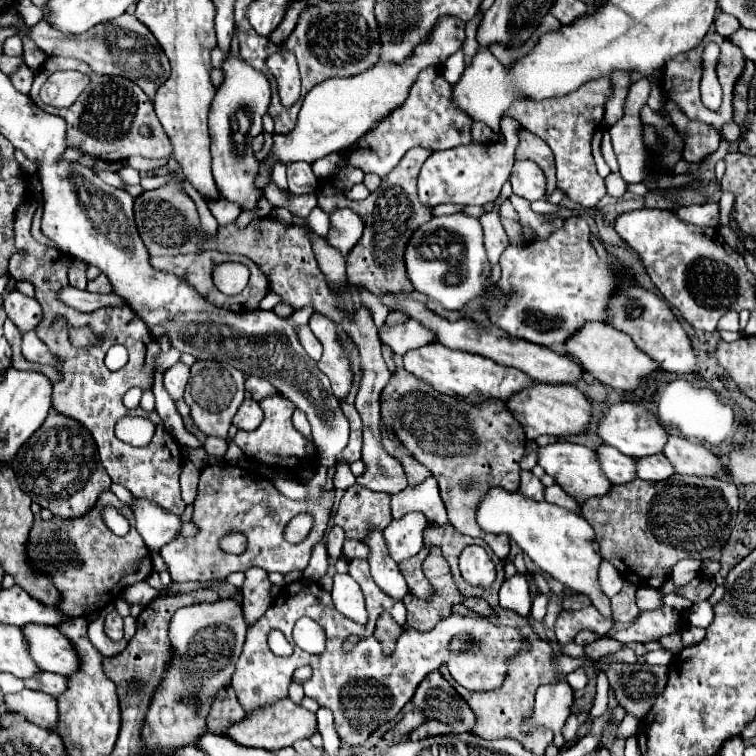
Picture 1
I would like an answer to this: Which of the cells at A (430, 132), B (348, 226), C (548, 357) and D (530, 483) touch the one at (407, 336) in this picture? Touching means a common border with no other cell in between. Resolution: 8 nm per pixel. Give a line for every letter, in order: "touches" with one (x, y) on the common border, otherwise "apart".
A: apart
B: apart
C: touches (426, 326)
D: apart

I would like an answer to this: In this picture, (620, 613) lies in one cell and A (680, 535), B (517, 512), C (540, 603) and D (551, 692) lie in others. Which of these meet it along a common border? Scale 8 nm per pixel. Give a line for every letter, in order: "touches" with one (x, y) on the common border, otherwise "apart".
A: touches (631, 582)
B: touches (610, 609)
C: apart
D: apart

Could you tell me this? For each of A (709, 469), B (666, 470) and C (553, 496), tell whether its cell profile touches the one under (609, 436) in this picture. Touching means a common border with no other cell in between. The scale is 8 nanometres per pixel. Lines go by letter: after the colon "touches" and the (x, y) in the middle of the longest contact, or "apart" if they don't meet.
A: touches (665, 442)
B: touches (649, 456)
C: apart

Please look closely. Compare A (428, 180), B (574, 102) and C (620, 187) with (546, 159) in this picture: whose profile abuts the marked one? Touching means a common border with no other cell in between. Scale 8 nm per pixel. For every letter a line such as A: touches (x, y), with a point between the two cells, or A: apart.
A: touches (517, 143)
B: touches (548, 146)
C: apart

